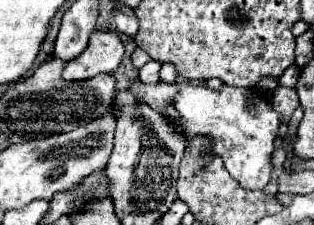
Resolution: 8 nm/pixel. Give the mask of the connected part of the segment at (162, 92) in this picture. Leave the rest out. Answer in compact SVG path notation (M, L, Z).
M135 80L129 86L129 92L133 92L135 96L139 96L139 100L143 100L153 110L157 110L161 114L165 110L165 114L167 114L167 110L171 110L169 108L169 100L175 96L177 86L175 84L165 84L165 82L159 82L159 84L143 84L141 80Z

